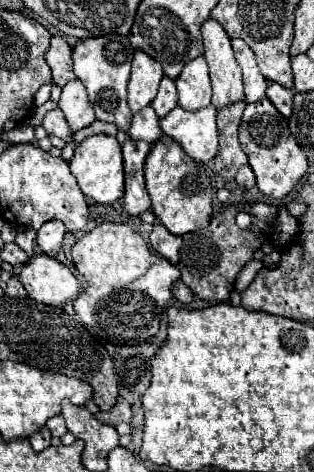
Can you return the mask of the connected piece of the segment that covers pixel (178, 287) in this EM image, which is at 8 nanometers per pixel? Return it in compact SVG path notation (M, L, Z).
M181 279L173 283L173 295L175 295L175 299L181 301L181 303L191 303L191 301L193 301L191 289L189 289Z

